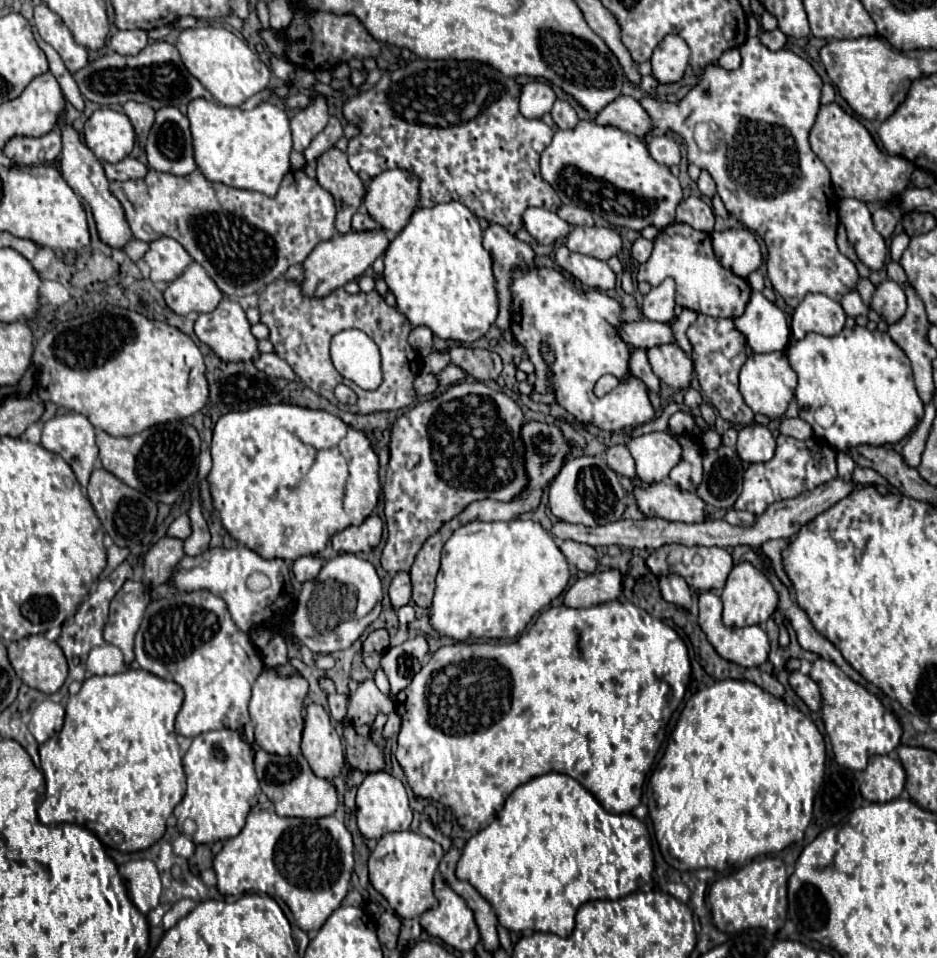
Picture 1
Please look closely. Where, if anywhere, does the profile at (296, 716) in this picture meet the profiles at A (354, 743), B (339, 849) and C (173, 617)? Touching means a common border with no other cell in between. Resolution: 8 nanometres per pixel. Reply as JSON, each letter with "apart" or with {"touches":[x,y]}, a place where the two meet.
{"A":"apart","B":"apart","C":{"touches":[251,694]}}

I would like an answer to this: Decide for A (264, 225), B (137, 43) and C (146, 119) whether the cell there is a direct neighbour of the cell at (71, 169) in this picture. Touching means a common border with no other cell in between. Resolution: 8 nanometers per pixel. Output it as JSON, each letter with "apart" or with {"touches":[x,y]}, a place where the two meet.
{"A":{"touches":[122,209]},"B":"apart","C":"apart"}

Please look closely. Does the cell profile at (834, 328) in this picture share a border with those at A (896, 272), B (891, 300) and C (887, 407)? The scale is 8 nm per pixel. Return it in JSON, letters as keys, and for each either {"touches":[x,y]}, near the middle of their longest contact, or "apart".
{"A":"apart","B":"apart","C":{"touches":[820,334]}}

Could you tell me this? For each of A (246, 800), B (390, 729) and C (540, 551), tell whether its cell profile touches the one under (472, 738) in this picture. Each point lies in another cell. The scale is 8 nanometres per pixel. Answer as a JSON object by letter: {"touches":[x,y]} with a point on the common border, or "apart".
{"A":"apart","B":{"touches":[400,723]},"C":{"touches":[528,625]}}

